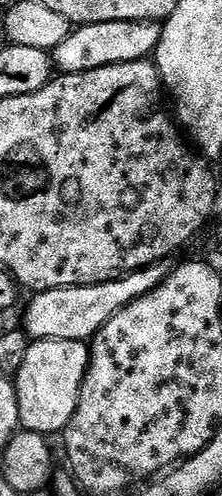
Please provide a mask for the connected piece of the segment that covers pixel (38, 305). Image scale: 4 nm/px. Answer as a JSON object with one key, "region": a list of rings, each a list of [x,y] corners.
{"region":[[[171,261],[155,262],[132,274],[111,278],[97,286],[67,286],[33,293],[24,310],[22,329],[32,340],[74,340],[88,342],[113,316],[135,298],[146,296],[168,279],[174,269]]]}

